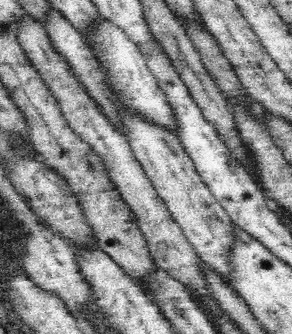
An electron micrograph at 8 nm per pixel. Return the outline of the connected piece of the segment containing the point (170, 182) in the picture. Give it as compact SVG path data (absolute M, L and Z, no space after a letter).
M127 111L126 125L130 133L132 152L142 165L146 177L152 182L159 197L166 203L173 219L181 226L185 237L194 246L197 255L206 259L225 277L229 276L229 268L225 264L225 253L231 241L231 221L226 209L216 200L208 185L202 181L195 169L192 157L184 150L179 138L169 134L167 130L155 128Z

